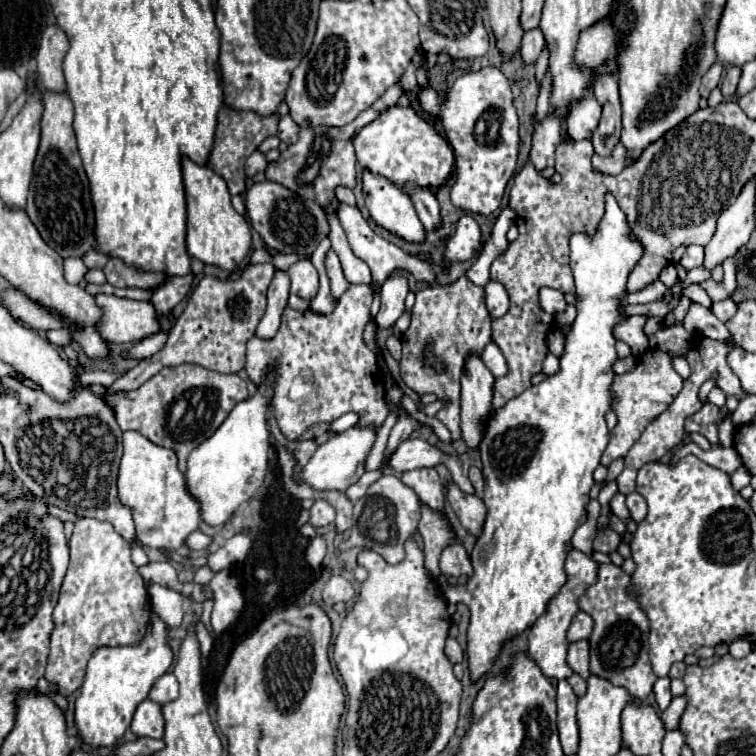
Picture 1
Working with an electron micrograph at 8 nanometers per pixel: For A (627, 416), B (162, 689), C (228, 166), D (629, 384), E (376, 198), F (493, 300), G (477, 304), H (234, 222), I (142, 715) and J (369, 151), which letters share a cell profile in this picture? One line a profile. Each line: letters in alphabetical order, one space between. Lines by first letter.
A D
B
C
E
F
G
H
I
J

